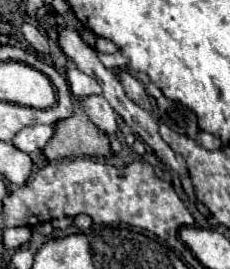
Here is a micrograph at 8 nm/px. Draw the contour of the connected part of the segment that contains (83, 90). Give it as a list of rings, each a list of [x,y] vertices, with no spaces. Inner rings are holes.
[[[68,66],[66,78],[68,78],[70,90],[72,90],[72,94],[74,94],[74,96],[102,94],[102,88],[100,88],[100,84],[98,84],[98,82],[96,82],[92,76],[88,76],[88,74],[80,72],[76,66]]]

